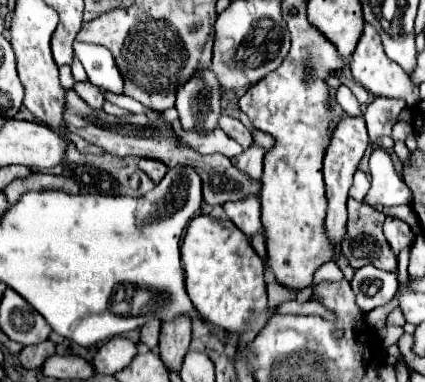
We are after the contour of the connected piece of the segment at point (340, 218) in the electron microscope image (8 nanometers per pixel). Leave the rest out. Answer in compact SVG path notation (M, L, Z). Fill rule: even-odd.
M343 117L331 137L331 143L325 151L325 159L323 159L323 177L325 177L325 189L327 189L327 217L325 217L325 235L327 241L333 245L333 249L337 249L345 235L347 235L347 191L353 183L353 175L357 171L357 165L365 153L369 145L369 135L363 123L363 117Z

